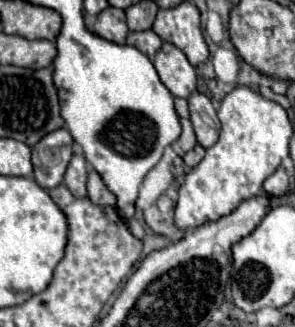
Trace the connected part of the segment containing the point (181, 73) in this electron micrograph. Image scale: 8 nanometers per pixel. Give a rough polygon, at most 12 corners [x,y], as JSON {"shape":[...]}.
{"shape":[[162,44],[154,68],[172,96],[196,90],[196,70],[172,44]]}

